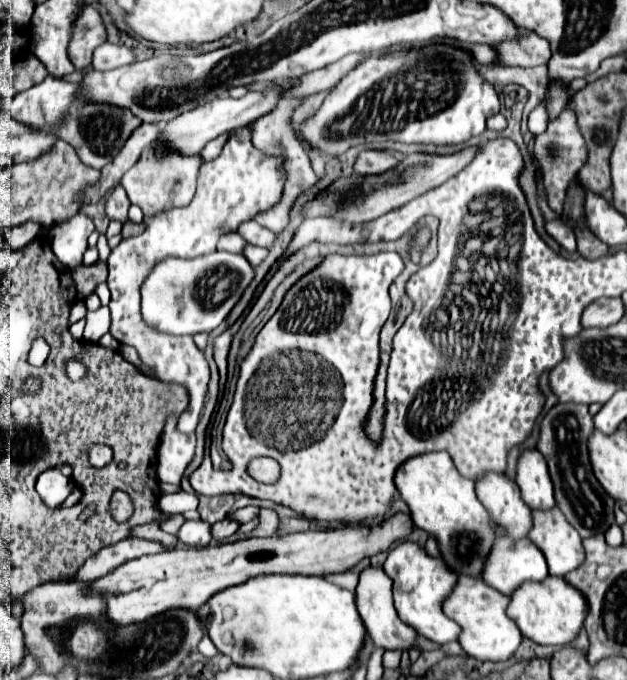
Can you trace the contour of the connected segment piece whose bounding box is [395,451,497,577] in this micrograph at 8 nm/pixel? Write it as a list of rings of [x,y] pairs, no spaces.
[[[423,453],[405,461],[395,473],[395,485],[411,511],[413,523],[431,537],[437,537],[445,565],[457,575],[481,577],[497,533],[491,525],[489,511],[485,511],[483,503],[477,499],[475,483],[461,477],[449,453]]]

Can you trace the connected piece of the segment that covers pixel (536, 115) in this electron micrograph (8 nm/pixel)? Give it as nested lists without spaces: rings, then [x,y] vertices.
[[[541,103],[529,115],[529,131],[533,135],[541,135],[545,129],[547,129],[547,111],[545,111],[545,105]]]

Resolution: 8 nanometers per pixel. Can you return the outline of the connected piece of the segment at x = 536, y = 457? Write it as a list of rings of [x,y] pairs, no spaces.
[[[525,451],[521,455],[515,481],[521,489],[521,497],[533,511],[549,511],[557,507],[547,463],[539,451]]]

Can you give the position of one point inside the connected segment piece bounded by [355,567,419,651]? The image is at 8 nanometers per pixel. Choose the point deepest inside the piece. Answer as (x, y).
(374, 602)

